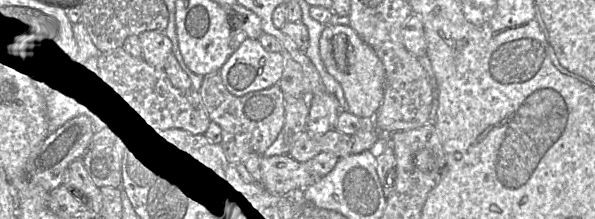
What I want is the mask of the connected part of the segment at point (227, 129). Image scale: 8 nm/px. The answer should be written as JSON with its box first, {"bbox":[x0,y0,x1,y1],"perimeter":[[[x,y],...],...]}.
{"bbox":[199,73,285,164],"perimeter":[[[214,73],[204,76],[199,93],[210,120],[222,129],[221,147],[232,164],[244,163],[251,155],[263,156],[284,128],[285,96],[278,84],[239,97],[227,90],[219,73]]]}

